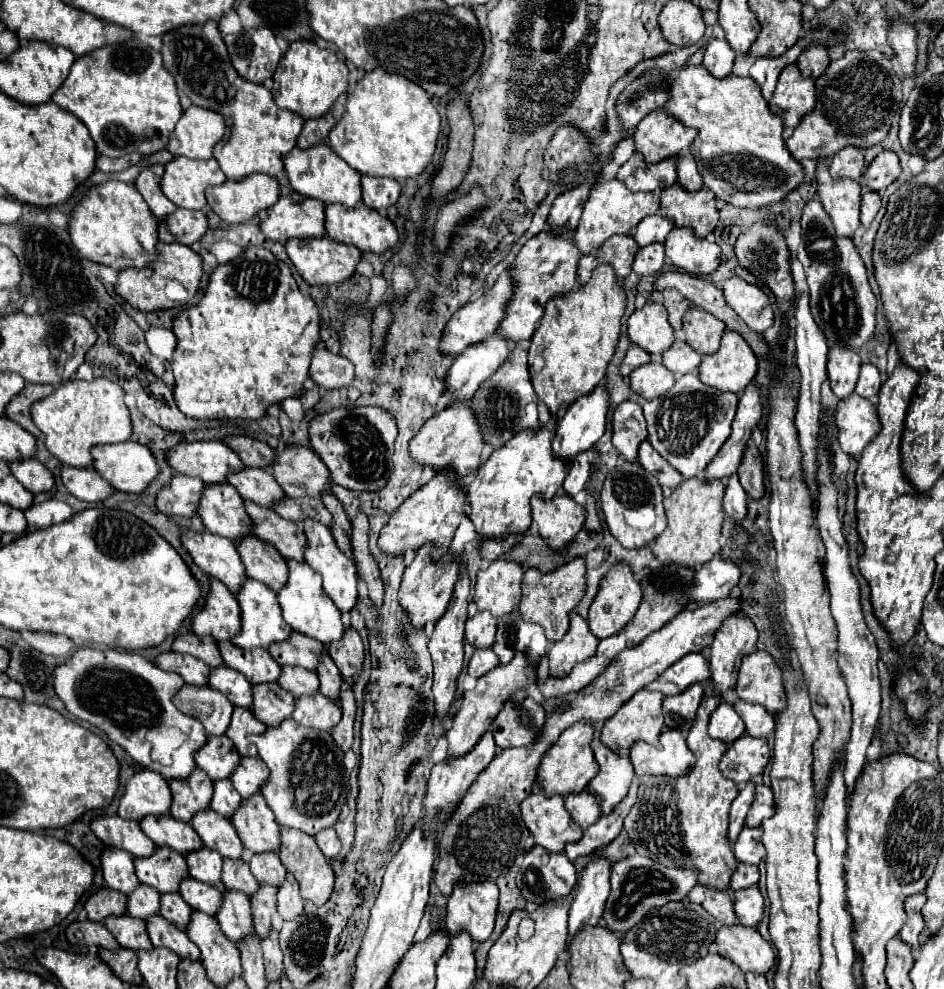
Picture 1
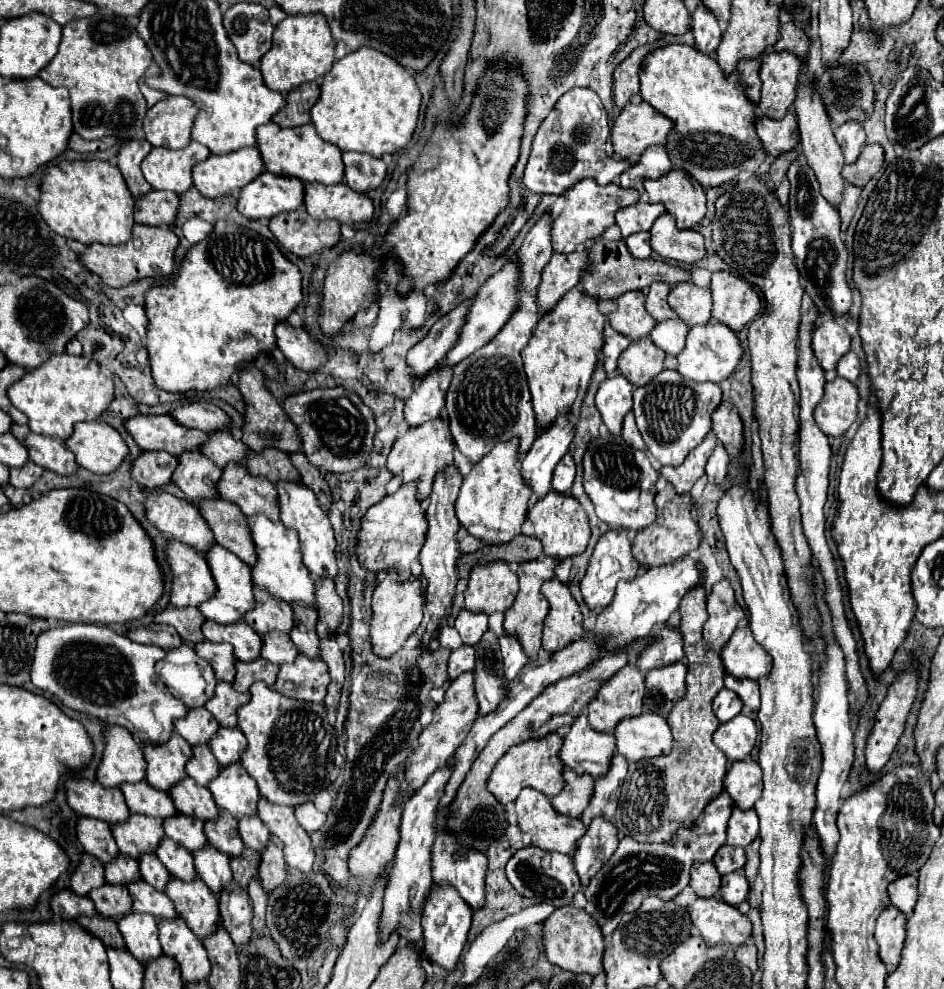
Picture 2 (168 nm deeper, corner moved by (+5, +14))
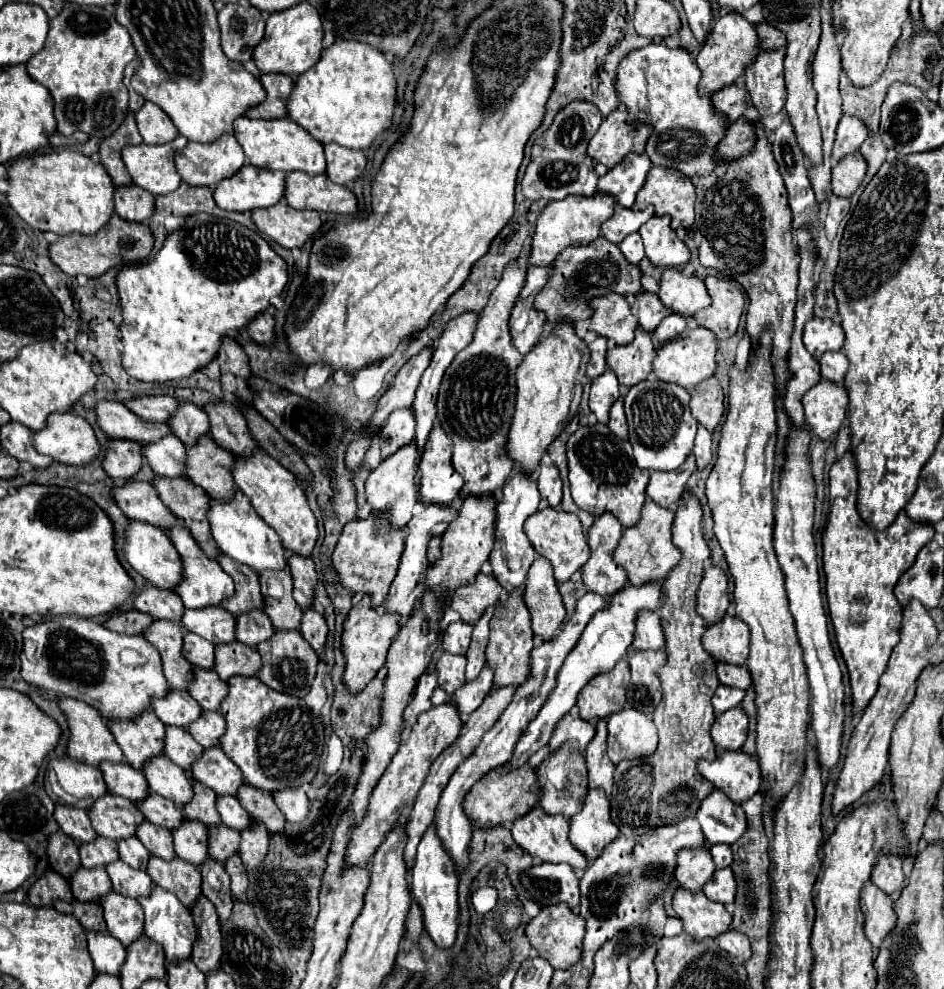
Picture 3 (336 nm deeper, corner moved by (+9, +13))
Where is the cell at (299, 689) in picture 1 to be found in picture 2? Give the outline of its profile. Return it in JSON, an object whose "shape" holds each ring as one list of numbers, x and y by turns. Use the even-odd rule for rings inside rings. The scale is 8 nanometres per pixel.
{"shape":[[267,634,267,638,263,638,263,658,273,664,291,664,295,662,297,654,299,650,287,634]]}

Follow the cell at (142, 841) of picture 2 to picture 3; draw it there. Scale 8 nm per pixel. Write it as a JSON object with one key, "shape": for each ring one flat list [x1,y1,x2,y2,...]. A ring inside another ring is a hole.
{"shape":[[105,793,87,813,95,833,113,841,133,837,139,823,145,821,135,803,111,793]]}

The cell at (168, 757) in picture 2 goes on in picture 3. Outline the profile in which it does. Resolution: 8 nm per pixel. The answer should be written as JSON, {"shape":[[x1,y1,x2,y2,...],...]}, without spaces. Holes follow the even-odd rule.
{"shape":[[151,709,143,711,135,719,107,719,107,727,115,735,125,761,135,769,143,769,143,763,149,757,163,753,165,725]]}

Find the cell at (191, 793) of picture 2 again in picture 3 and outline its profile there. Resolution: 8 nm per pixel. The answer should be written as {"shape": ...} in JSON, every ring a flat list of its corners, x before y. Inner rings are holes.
{"shape":[[165,755,151,757,143,765,143,775,147,779,151,793,171,799,173,803,185,805,193,795,189,775,181,767,171,763]]}

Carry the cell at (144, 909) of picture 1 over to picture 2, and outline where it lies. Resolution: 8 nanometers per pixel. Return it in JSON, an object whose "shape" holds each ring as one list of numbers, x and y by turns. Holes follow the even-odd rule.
{"shape":[[119,856,115,862,109,862,105,866,105,880,113,886,129,886,135,880,141,880,141,872,139,872,139,862,131,860,127,856]]}

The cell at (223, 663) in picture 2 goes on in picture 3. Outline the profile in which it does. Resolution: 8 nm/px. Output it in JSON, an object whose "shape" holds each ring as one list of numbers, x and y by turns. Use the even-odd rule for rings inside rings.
{"shape":[[185,633,183,635,183,657,191,659,193,665,211,669,213,659,215,659,215,647,213,643,207,643,207,639,201,639,195,633]]}

